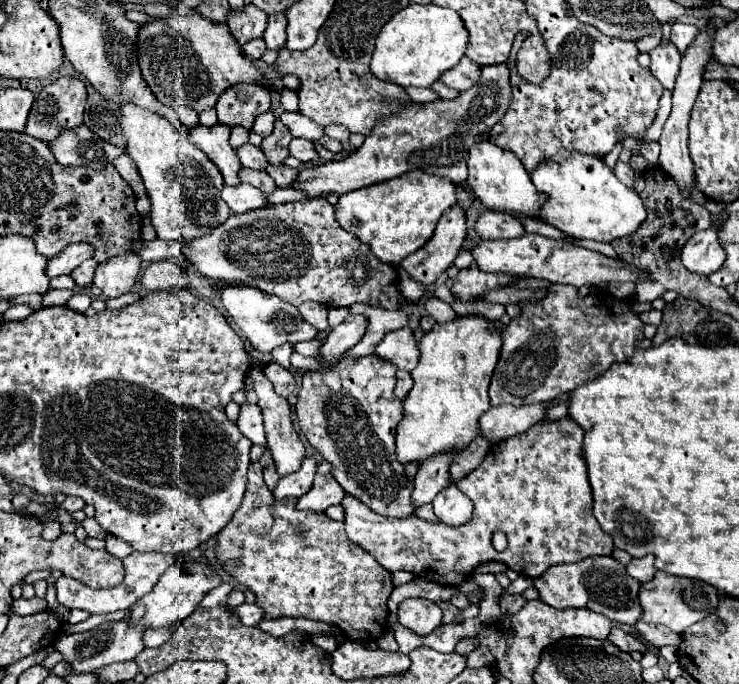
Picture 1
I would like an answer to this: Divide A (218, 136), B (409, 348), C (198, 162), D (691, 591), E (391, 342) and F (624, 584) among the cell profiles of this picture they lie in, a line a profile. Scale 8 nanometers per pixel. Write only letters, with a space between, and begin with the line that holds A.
A
B E
C
D
F

